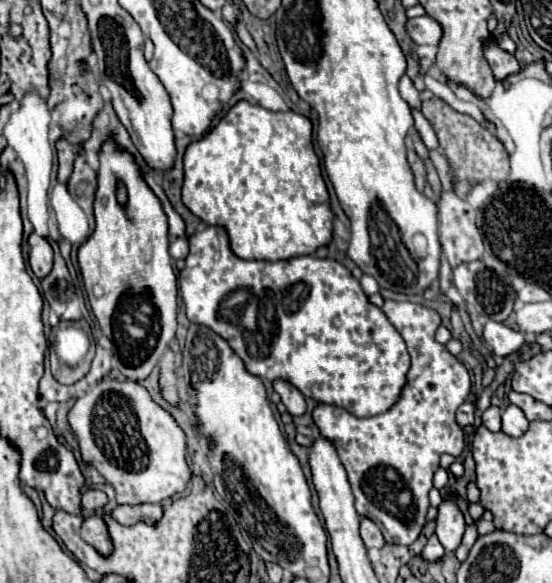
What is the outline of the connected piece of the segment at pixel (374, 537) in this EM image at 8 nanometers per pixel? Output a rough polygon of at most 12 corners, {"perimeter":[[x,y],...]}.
{"perimeter":[[368,518],[360,522],[366,548],[386,544],[380,528]]}

